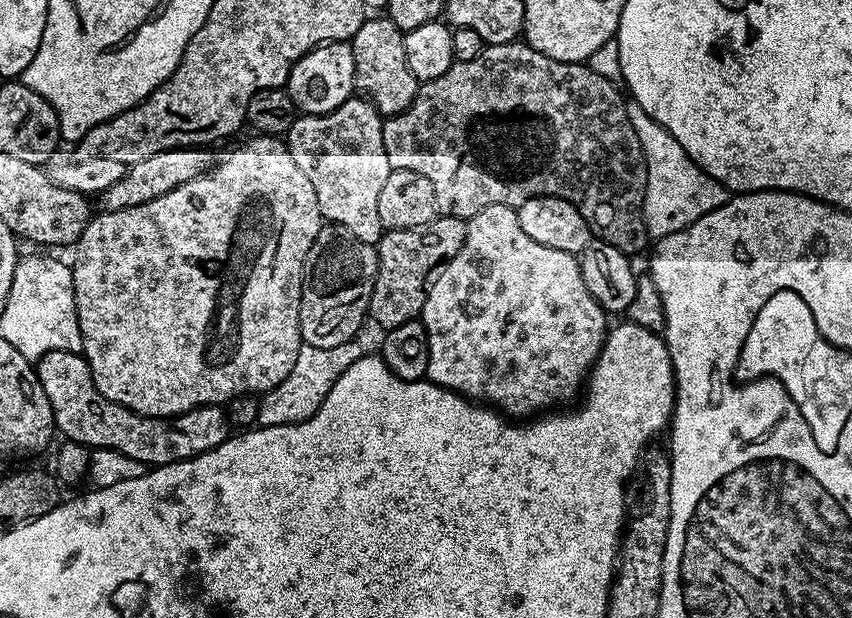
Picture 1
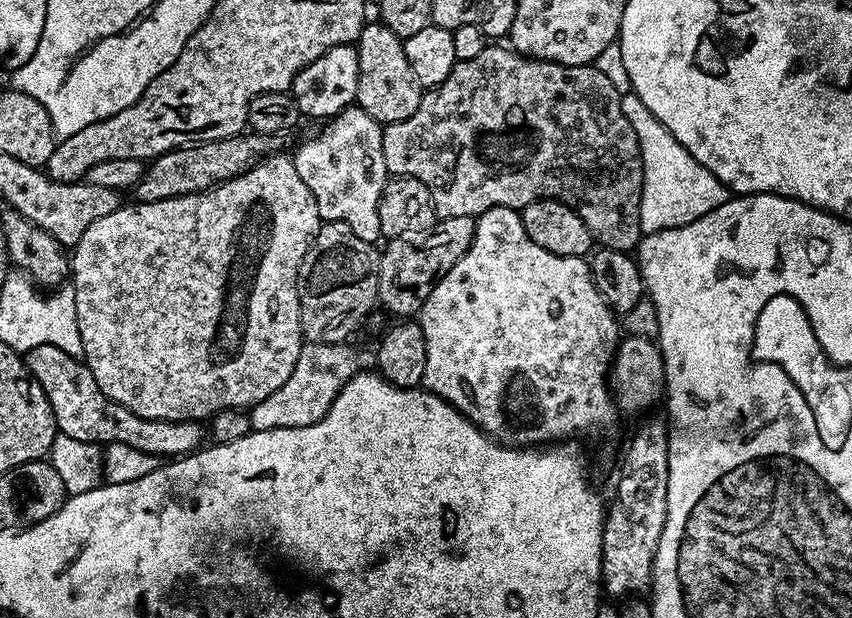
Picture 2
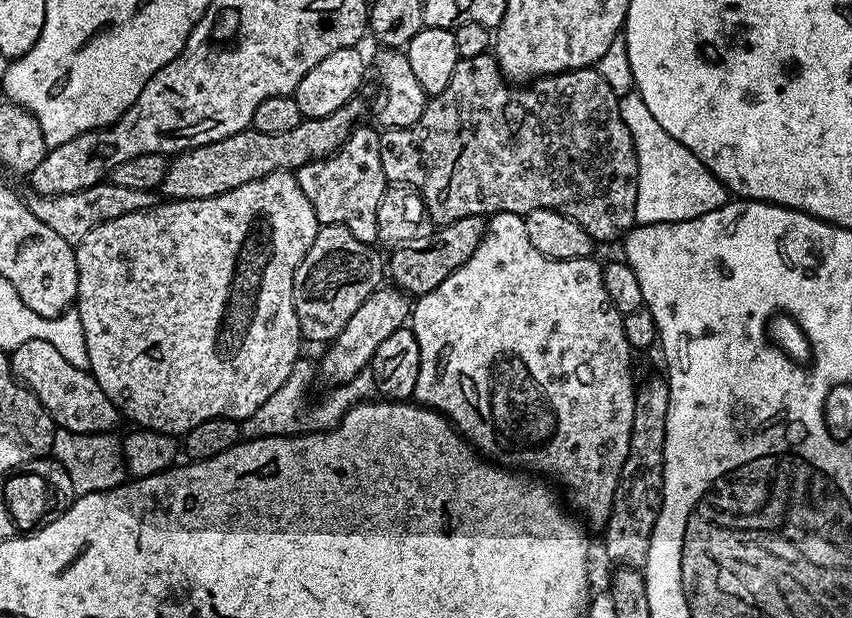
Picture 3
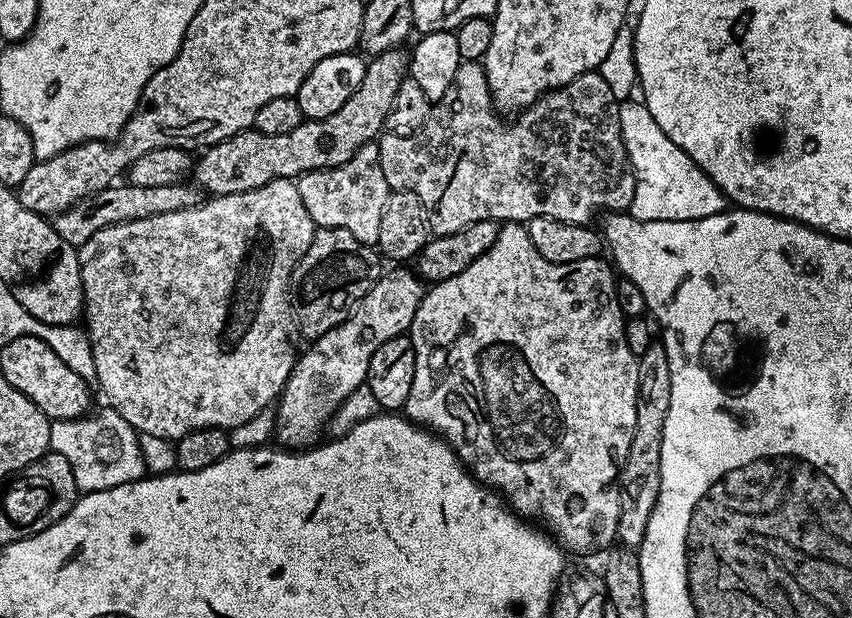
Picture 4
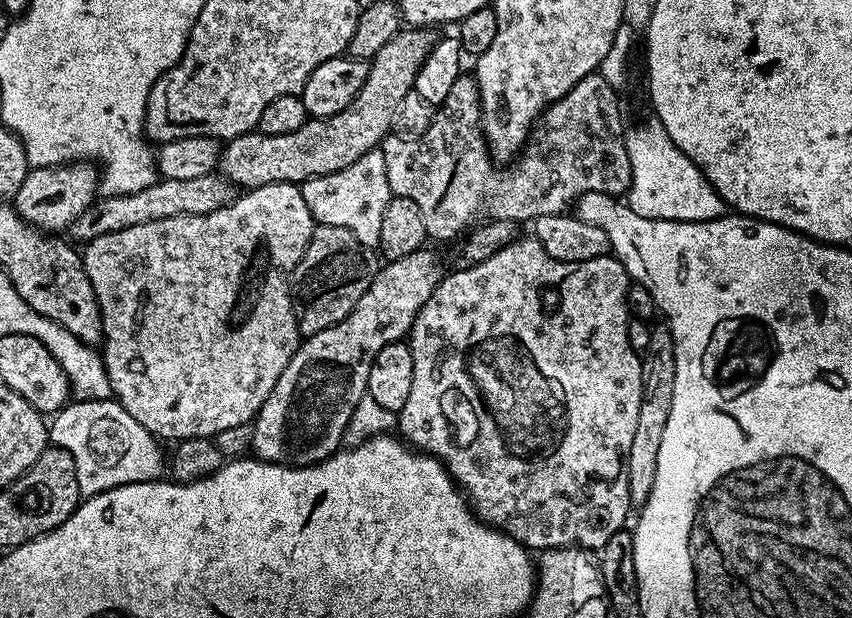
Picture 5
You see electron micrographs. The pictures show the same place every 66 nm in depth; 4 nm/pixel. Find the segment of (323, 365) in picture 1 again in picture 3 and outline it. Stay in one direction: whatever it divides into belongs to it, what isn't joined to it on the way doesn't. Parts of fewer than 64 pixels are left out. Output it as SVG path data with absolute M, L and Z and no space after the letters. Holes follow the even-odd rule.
M306 358L296 360L294 368L290 372L290 377L286 378L286 382L282 384L270 397L266 398L262 405L241 421L241 435L247 440L257 440L260 437L301 435L305 432L329 432L340 424L342 418L348 413L354 405L369 401L376 392L376 383L371 369L364 369L353 379L348 380L344 384L335 385L332 391L322 402L318 402L311 406L308 400L308 390L312 384L313 378L316 378L316 368L314 364L306 361Z

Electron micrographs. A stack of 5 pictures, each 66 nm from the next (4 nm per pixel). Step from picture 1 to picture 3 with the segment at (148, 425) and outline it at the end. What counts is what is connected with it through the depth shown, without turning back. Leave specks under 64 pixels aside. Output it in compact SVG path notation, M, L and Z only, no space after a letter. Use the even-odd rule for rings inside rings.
M22 342L22 346L10 352L10 363L13 376L35 394L38 402L42 402L57 429L78 435L111 433L114 429L112 427L122 420L120 409L114 406L114 402L110 402L110 398L106 398L102 386L98 386L92 373L87 368L79 369L66 362L58 350L50 346L50 342Z

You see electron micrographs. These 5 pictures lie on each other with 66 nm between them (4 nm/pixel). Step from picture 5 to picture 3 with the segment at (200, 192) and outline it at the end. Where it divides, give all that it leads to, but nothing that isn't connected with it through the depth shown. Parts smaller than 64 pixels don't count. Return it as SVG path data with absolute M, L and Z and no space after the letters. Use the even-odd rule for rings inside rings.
M101 182L90 186L86 190L78 190L74 194L58 194L57 196L33 195L27 201L28 208L41 222L46 222L50 230L66 238L73 246L82 242L94 226L102 226L102 222L110 222L114 218L122 218L122 214L144 212L148 208L155 208L158 196L155 191L130 190L127 186L118 186L111 182Z

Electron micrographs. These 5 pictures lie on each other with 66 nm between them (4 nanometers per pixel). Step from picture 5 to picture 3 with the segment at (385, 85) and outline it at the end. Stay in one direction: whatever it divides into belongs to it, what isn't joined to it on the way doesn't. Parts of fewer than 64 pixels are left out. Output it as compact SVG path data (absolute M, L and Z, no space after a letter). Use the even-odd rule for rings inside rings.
M353 98L334 110L334 114L326 114L317 120L301 119L294 130L282 134L262 134L249 126L243 132L230 134L230 138L218 138L218 142L173 155L168 160L159 195L168 200L201 200L226 194L231 188L246 186L246 182L266 178L266 174L271 172L292 172L311 160L325 160L348 141L348 136L363 121L360 120L363 116L363 102L360 98Z

